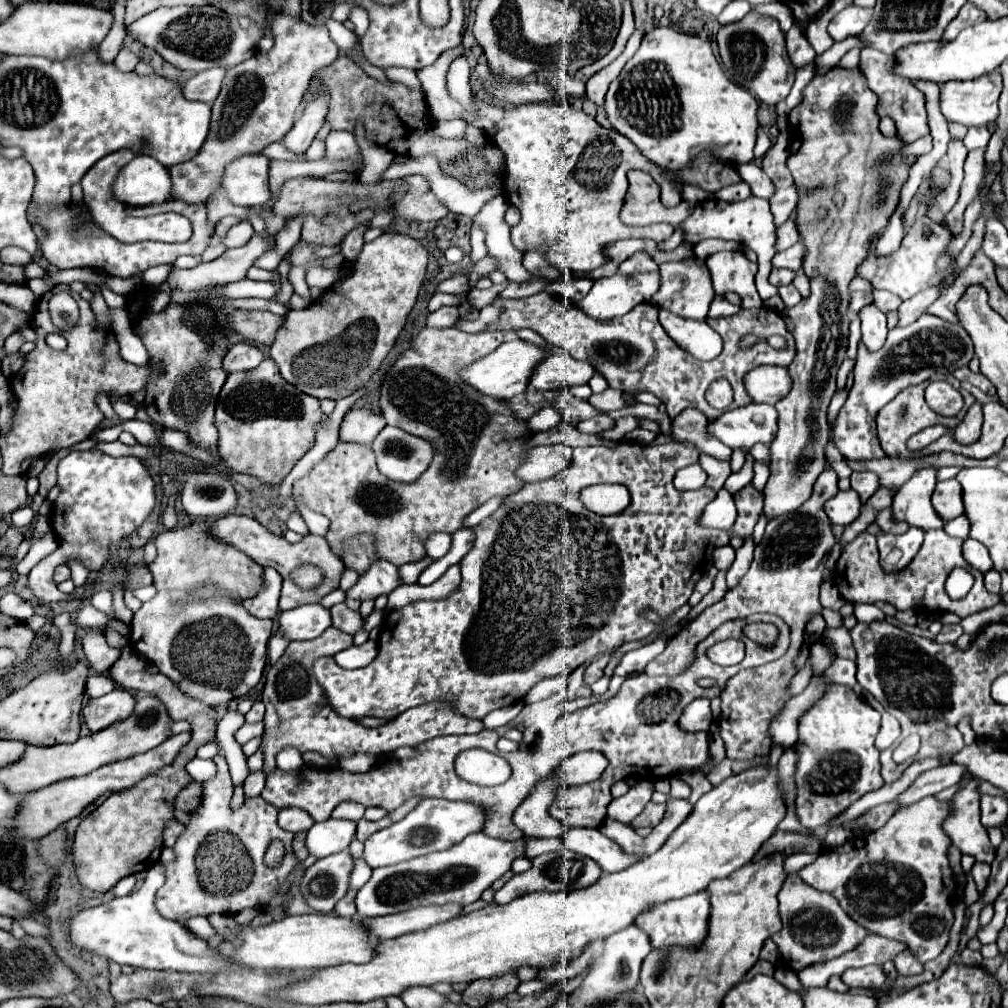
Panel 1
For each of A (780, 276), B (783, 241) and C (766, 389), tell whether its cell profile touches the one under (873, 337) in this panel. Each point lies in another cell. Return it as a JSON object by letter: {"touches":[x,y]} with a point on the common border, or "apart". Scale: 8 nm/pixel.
{"A":"apart","B":"apart","C":"apart"}

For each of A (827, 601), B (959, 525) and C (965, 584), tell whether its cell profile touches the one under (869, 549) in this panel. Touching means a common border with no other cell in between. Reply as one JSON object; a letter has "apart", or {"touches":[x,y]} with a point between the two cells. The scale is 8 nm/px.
{"A":{"touches":[840,593]},"B":{"touches":[951,535]},"C":{"touches":[970,588]}}

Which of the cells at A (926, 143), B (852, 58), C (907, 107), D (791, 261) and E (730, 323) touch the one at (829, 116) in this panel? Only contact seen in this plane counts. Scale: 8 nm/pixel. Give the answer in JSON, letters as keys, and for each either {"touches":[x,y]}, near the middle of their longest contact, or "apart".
{"A":{"touches":[906,155]},"B":{"touches":[846,68]},"C":{"touches":[871,92]},"D":{"touches":[805,252]},"E":{"touches":[791,336]}}

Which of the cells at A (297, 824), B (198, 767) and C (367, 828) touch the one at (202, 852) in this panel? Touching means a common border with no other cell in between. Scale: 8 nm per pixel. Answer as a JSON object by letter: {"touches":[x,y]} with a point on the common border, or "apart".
{"A":{"touches":[280,826]},"B":{"touches":[215,771]},"C":"apart"}

